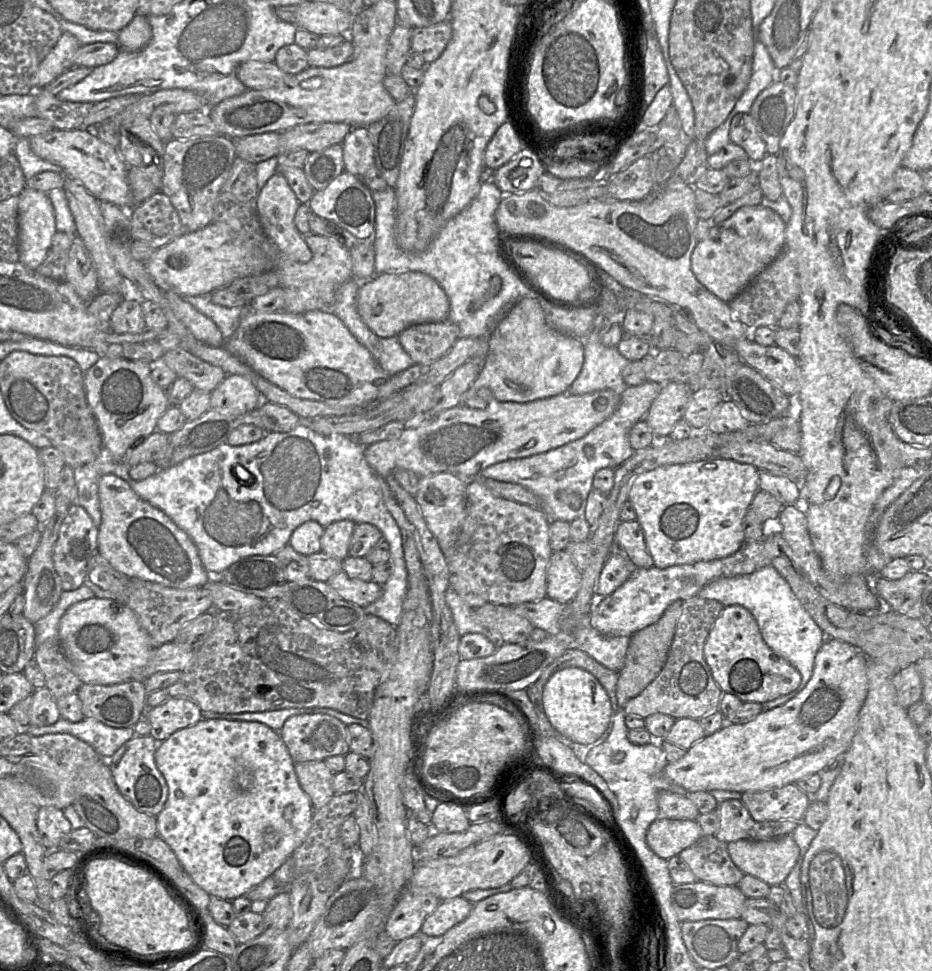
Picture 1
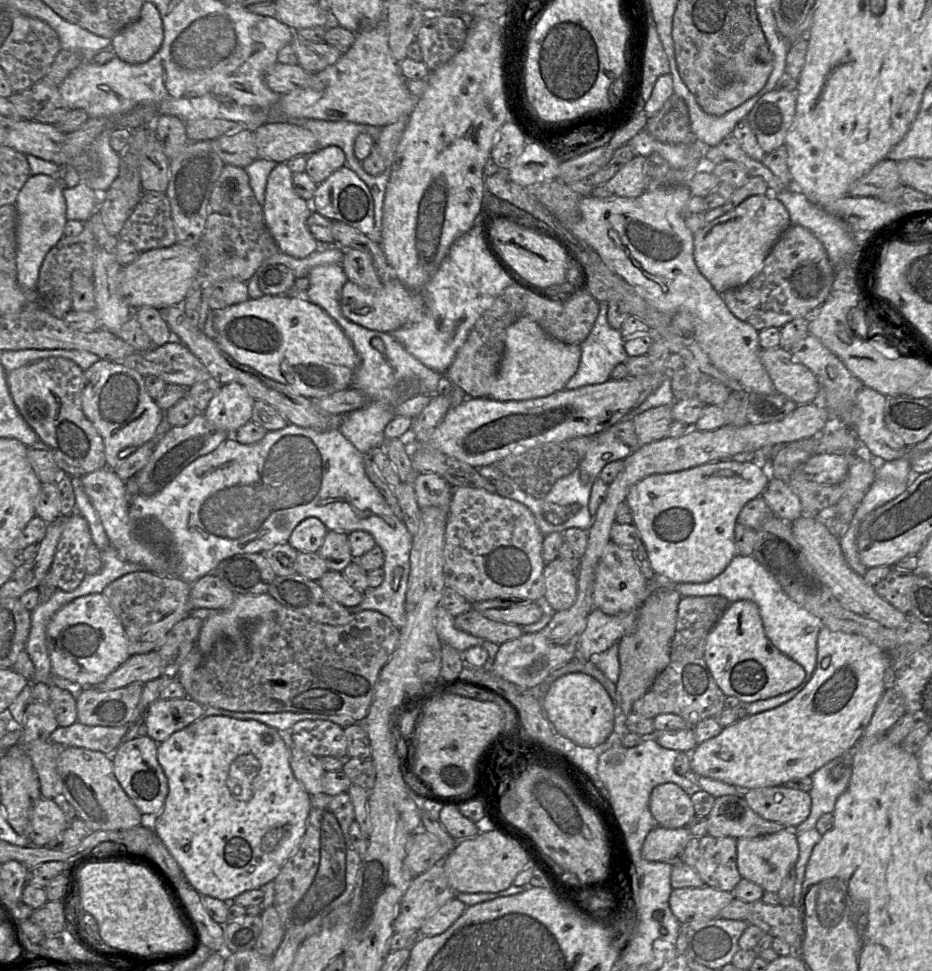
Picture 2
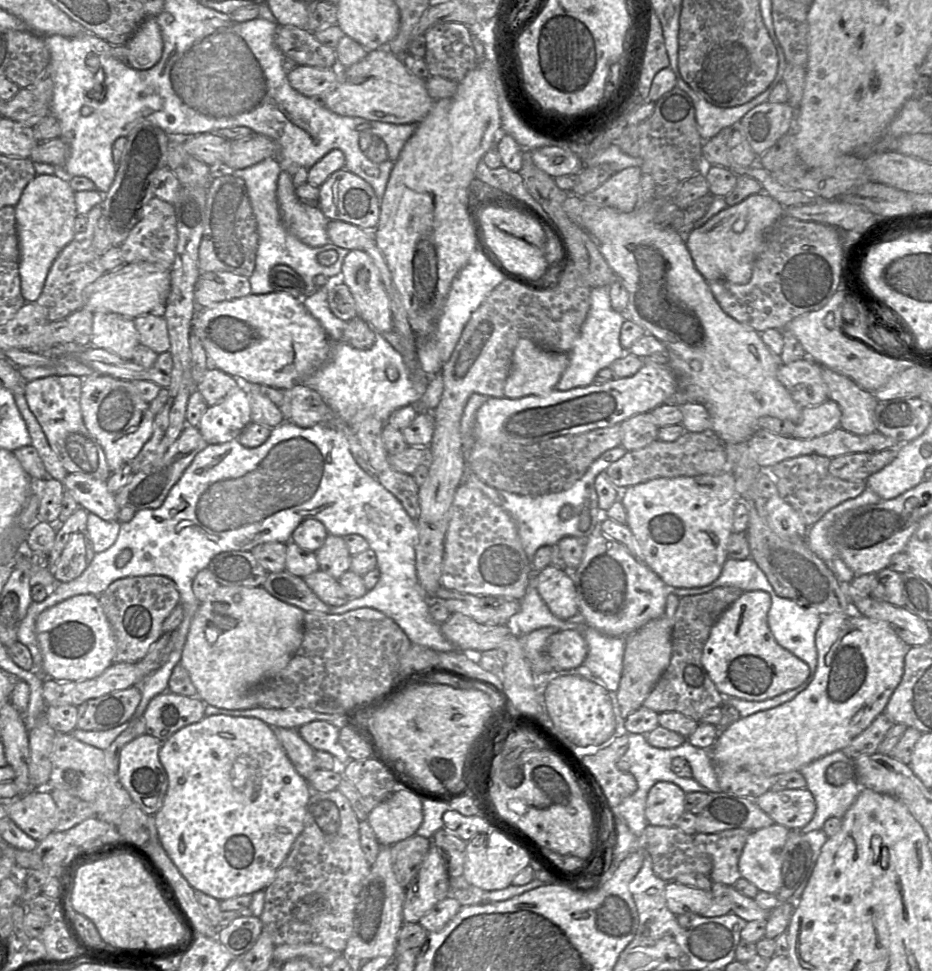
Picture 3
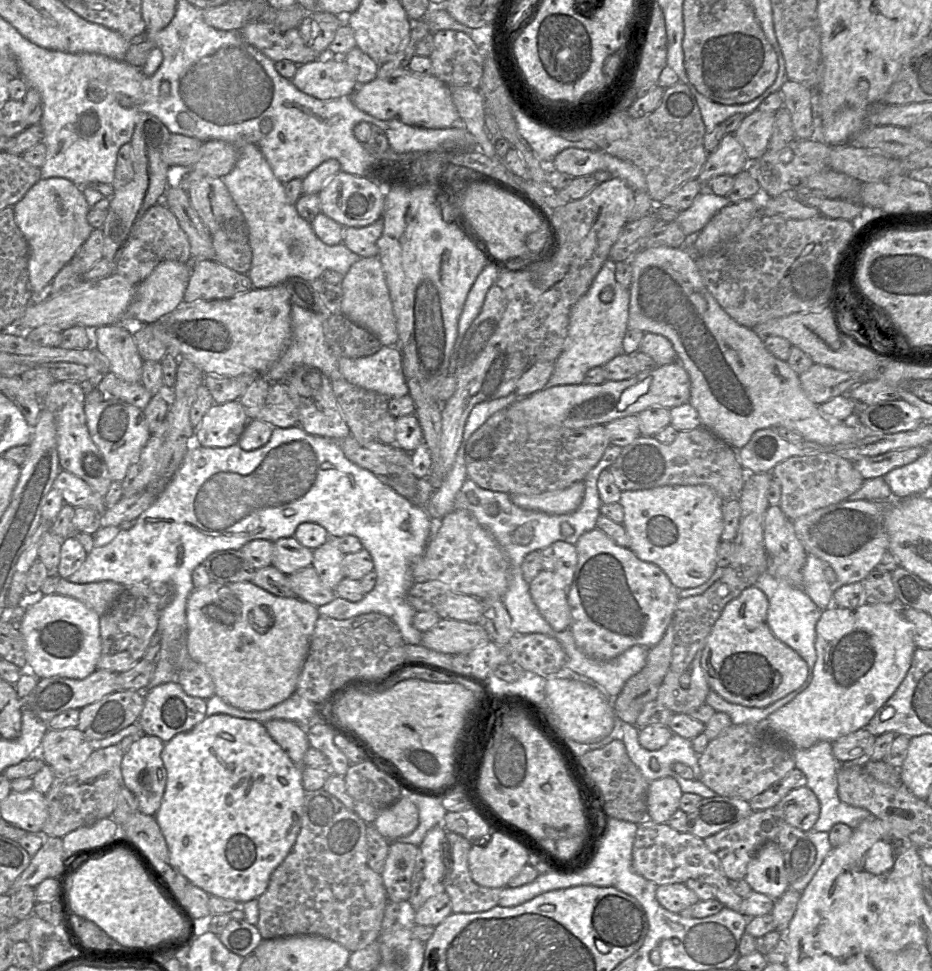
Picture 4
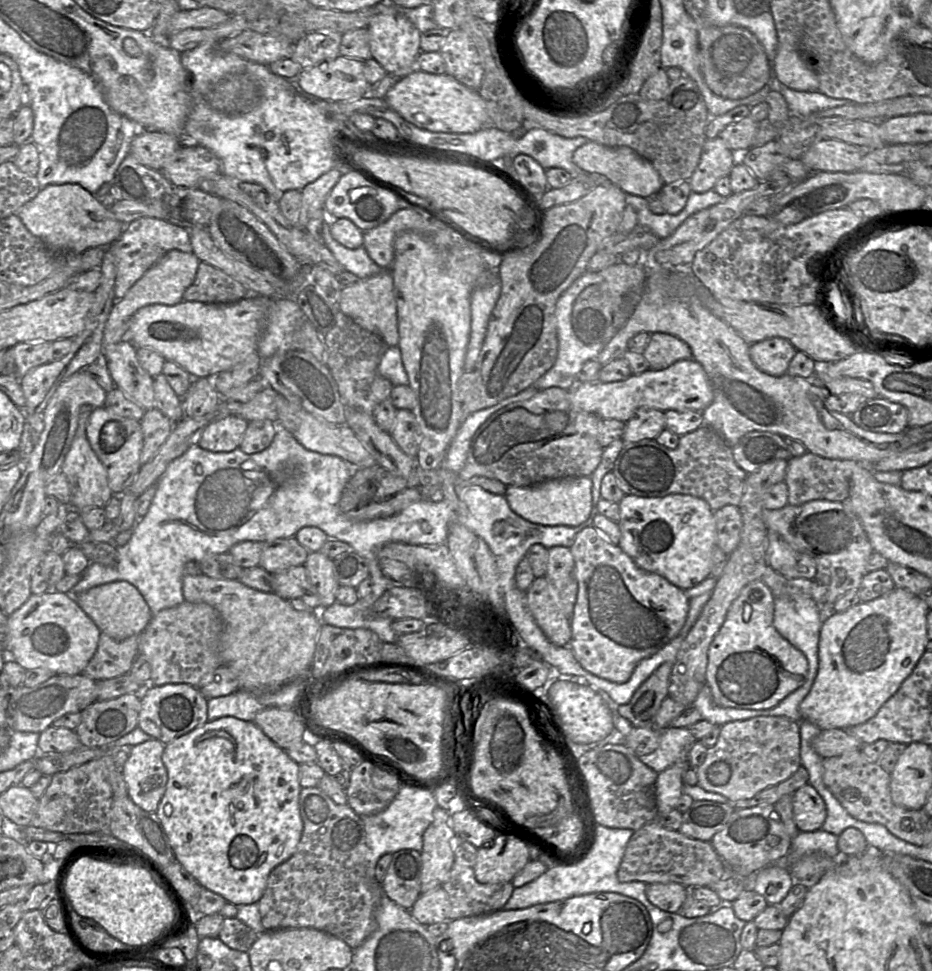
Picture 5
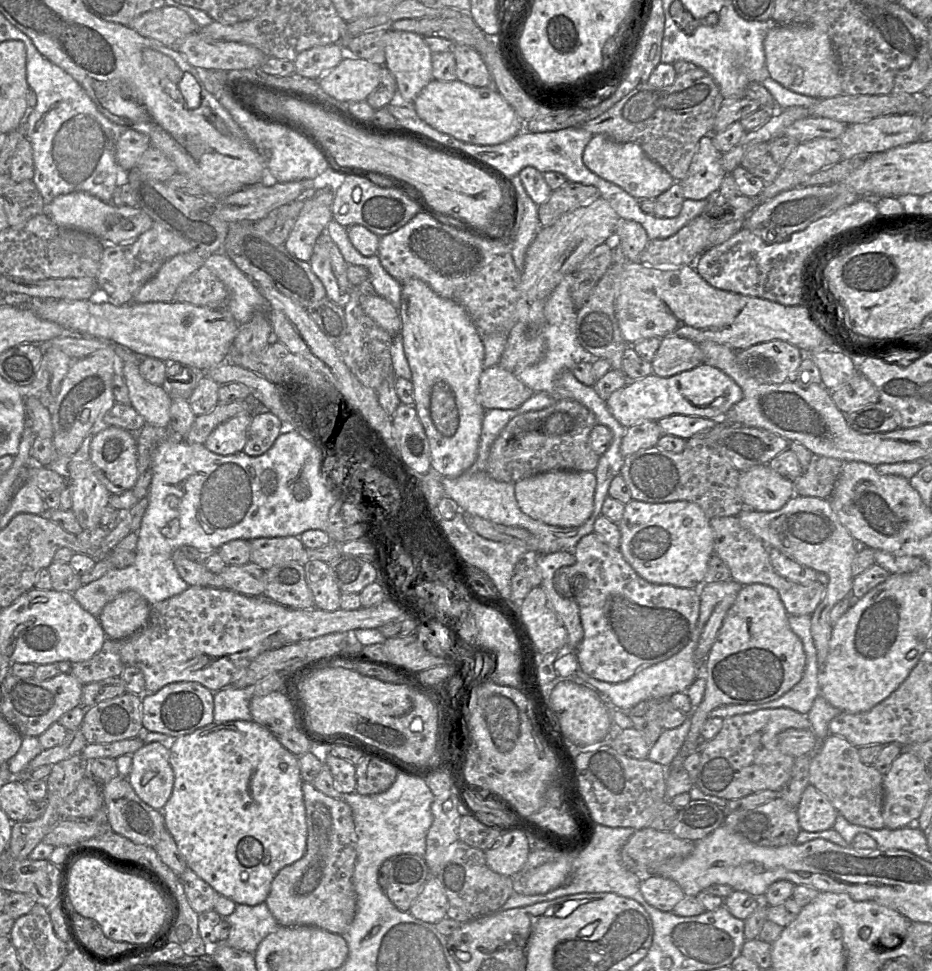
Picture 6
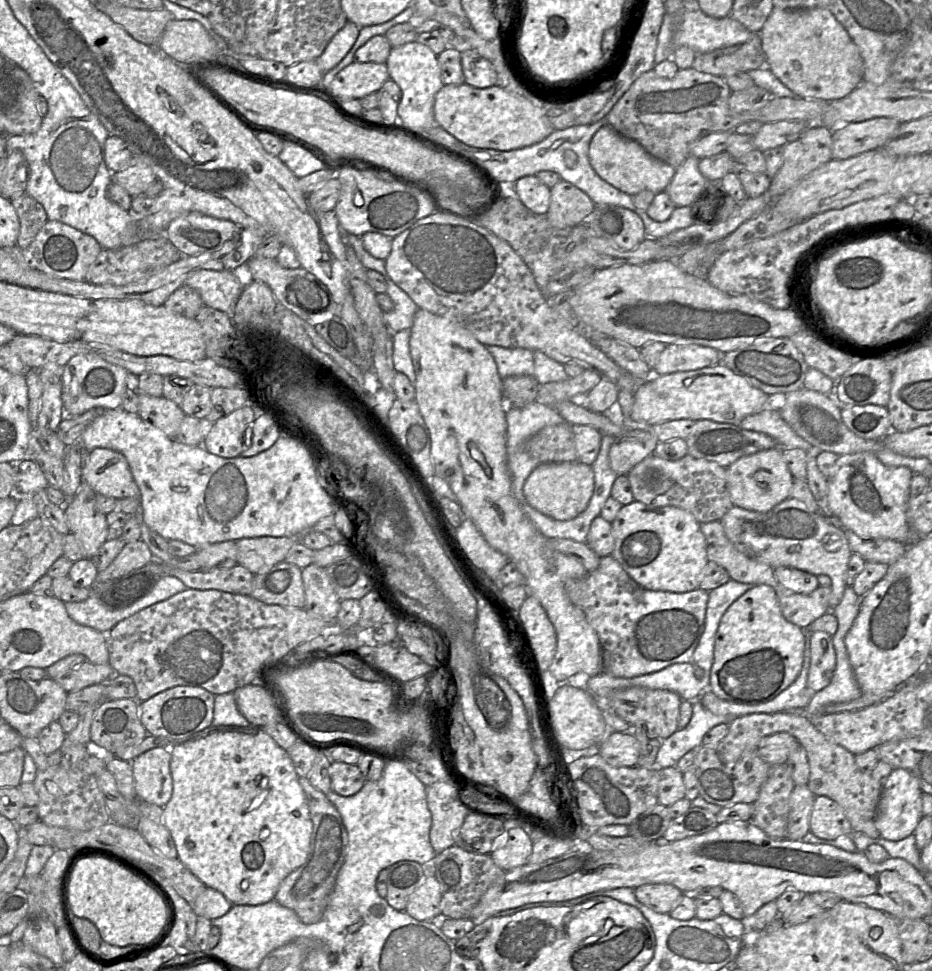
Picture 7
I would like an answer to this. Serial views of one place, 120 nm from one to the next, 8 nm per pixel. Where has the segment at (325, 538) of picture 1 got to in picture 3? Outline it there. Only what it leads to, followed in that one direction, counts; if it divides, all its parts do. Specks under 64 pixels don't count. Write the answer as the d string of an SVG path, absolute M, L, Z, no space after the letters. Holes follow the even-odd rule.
M328 534L323 545L315 552L319 570L335 579L350 569L352 555L342 536Z

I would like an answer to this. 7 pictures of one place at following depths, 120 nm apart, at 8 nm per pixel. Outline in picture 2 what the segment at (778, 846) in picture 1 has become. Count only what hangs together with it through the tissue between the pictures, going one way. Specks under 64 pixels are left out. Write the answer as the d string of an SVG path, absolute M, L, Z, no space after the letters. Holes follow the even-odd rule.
M784 828L777 833L737 839L737 867L742 878L755 882L764 891L778 892L788 873L794 870L799 848L794 829Z

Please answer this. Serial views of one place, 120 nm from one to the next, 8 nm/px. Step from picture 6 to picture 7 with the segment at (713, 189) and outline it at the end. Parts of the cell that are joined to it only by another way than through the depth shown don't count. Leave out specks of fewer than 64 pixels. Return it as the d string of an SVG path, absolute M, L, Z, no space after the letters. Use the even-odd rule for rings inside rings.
M689 155L664 190L676 207L691 206L708 189L710 182L700 173L698 164L699 159Z

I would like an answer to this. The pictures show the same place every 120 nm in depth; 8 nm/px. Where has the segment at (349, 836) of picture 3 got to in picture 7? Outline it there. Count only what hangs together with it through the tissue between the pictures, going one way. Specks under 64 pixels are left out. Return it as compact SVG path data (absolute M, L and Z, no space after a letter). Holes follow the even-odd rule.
M300 777L299 783L306 796L313 825L309 854L306 861L281 882L274 900L293 910L301 922L313 924L322 918L334 890L347 853L348 833L340 813L326 794L313 787L307 777Z

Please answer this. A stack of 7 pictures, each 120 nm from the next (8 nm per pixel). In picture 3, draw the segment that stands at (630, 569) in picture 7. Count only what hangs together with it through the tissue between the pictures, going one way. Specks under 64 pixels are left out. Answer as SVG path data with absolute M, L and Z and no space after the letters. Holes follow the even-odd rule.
M730 471L718 475L656 478L620 490L623 490L623 493L620 495L619 500L621 500L627 511L627 525L631 529L636 539L636 557L640 559L643 563L645 563L655 573L657 573L670 589L701 588L710 585L719 577L723 565L725 561L728 559L727 545L729 537L732 533L734 510L736 504L740 501L735 488L735 478Z

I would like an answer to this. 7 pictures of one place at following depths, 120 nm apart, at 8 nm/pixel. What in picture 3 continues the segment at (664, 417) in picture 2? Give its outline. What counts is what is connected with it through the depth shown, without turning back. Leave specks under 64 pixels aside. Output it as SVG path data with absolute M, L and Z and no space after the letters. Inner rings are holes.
M650 412L632 416L619 425L622 432L621 446L627 451L642 449L658 437L659 427Z

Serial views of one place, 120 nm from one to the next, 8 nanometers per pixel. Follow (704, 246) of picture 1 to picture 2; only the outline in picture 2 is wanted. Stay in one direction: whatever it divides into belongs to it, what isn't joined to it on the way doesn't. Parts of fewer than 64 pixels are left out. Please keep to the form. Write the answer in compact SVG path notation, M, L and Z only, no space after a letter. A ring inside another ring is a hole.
M751 196L693 234L695 264L718 293L741 287L762 270L767 255L790 225L789 213L779 200Z

